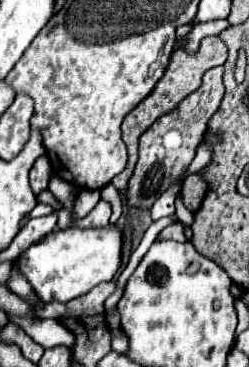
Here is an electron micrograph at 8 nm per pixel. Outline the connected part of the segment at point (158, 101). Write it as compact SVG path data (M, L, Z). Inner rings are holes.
M207 36L202 40L199 50L197 52L185 52L181 48L177 48L173 54L171 54L171 62L169 62L169 68L165 72L165 76L161 78L161 82L155 86L153 94L149 94L149 98L145 98L145 102L141 102L133 112L129 112L123 120L123 142L127 144L127 152L129 152L129 162L123 172L115 176L111 183L119 190L126 190L128 186L128 180L135 170L135 164L137 164L137 144L139 144L139 136L143 132L147 132L153 122L157 118L161 118L163 114L169 114L173 112L189 94L193 94L199 86L201 86L201 78L203 74L213 68L213 66L219 66L227 60L227 46L218 36Z

